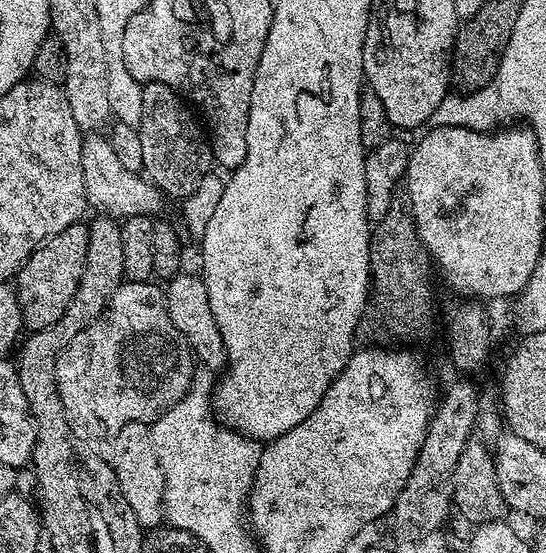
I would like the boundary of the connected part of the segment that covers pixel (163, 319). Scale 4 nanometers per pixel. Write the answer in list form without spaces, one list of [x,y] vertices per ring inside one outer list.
[[[128,280],[121,283],[121,287],[115,292],[115,296],[109,301],[109,307],[102,312],[98,318],[87,328],[83,328],[75,336],[75,340],[71,340],[67,346],[61,349],[61,355],[57,358],[57,391],[63,400],[63,408],[67,412],[67,420],[71,424],[71,428],[84,442],[92,444],[94,447],[101,448],[104,442],[112,443],[120,436],[122,430],[126,426],[134,424],[151,424],[160,414],[165,414],[173,408],[180,398],[195,381],[193,375],[193,366],[195,367],[195,359],[189,342],[181,335],[179,328],[175,328],[175,324],[171,324],[171,316],[169,310],[165,307],[165,290],[157,287],[156,281],[148,282],[130,282]]]

